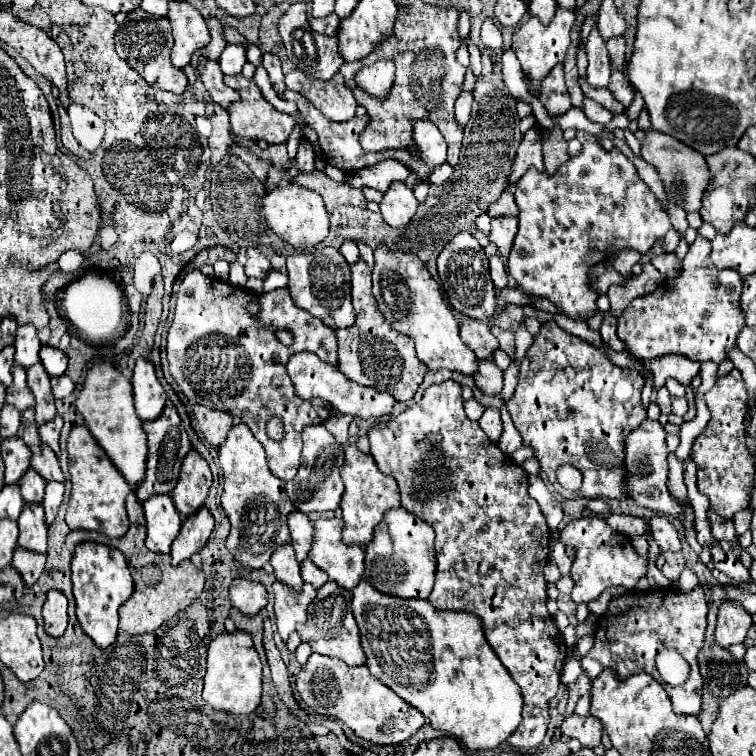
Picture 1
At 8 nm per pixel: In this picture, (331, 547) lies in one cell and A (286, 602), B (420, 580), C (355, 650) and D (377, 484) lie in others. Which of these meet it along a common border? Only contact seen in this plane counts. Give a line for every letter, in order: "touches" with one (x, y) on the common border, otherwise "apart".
A: apart
B: touches (364, 563)
C: touches (339, 584)
D: touches (343, 540)

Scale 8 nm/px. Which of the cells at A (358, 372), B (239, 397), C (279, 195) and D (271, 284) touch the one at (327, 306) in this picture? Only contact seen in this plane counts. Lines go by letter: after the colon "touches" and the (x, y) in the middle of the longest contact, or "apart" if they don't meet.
A: touches (351, 302)
B: touches (307, 310)
C: touches (307, 250)
D: touches (287, 278)

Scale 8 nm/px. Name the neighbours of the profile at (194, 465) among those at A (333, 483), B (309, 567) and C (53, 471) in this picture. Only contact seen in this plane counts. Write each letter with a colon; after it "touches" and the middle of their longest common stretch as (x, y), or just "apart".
A: apart
B: apart
C: apart

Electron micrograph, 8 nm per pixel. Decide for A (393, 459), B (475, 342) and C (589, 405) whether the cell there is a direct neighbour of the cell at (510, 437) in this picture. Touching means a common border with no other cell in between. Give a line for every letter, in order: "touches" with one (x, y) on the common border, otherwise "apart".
A: touches (502, 451)
B: apart
C: touches (513, 423)

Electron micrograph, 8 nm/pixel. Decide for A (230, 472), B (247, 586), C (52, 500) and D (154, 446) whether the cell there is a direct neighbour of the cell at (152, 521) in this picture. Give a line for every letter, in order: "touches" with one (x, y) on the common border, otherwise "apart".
A: apart
B: apart
C: apart
D: touches (156, 494)

